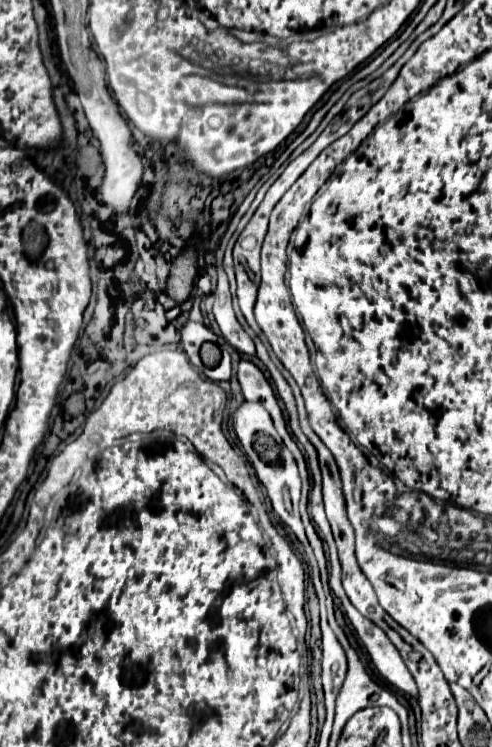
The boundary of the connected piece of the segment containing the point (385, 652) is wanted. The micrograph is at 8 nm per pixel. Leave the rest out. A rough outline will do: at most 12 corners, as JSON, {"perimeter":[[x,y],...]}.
{"perimeter":[[321,506],[311,518],[329,546],[329,586],[385,680],[417,698],[399,650],[377,624],[357,612],[341,586],[341,564]]}

